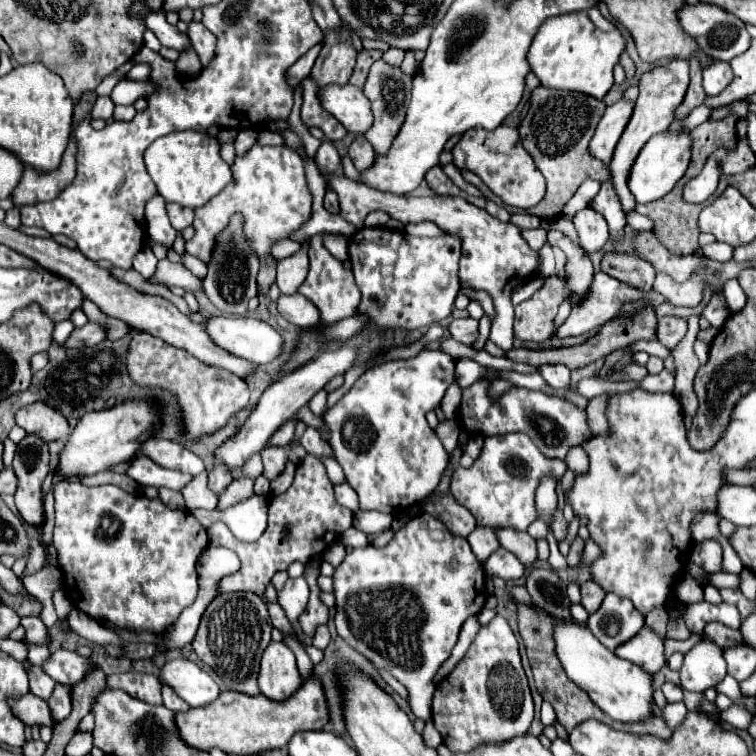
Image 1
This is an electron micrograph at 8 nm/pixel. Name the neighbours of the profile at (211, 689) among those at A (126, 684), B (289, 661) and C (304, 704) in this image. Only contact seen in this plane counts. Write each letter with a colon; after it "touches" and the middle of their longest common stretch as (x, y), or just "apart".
A: touches (158, 680)
B: apart
C: touches (209, 703)

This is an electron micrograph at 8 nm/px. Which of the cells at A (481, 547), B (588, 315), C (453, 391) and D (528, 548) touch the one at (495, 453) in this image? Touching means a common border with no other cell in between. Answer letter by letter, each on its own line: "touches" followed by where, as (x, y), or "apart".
A: touches (486, 526)
B: apart
C: apart
D: touches (512, 527)

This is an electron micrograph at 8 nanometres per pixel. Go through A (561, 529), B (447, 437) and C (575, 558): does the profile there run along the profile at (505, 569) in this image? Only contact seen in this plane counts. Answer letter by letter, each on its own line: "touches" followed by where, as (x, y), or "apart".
A: apart
B: apart
C: apart

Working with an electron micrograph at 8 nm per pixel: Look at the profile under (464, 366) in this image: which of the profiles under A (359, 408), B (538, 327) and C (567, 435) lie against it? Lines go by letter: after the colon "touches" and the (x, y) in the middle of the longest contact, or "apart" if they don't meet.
A: touches (454, 369)
B: apart
C: touches (471, 385)

